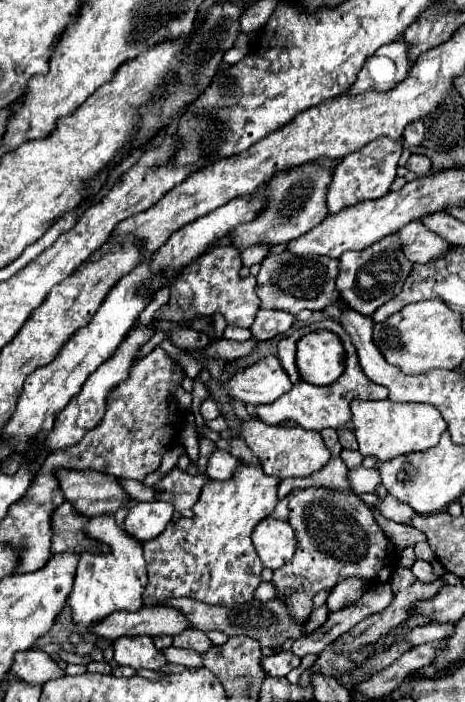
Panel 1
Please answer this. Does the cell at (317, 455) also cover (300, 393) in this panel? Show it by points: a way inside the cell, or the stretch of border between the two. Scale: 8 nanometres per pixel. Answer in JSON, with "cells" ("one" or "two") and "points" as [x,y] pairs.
{"cells":"two","points":[[288,424],[301,426],[303,427],[303,429],[306,430],[321,432]]}

